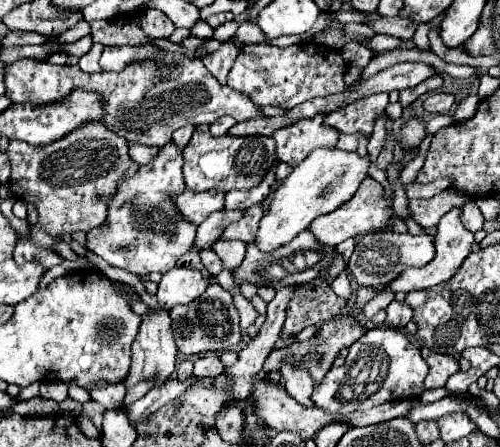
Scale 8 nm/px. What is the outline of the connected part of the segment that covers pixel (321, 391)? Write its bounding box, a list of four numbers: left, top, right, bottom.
[311,327,427,415]

